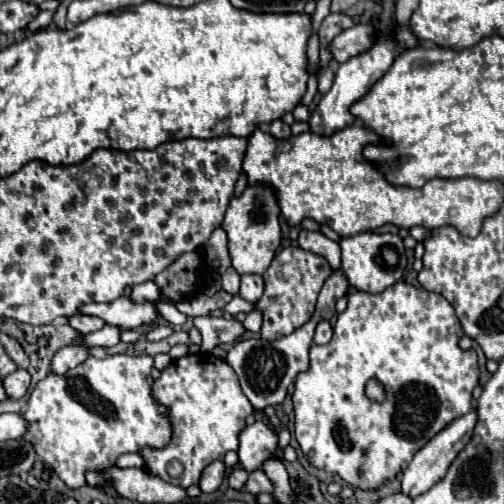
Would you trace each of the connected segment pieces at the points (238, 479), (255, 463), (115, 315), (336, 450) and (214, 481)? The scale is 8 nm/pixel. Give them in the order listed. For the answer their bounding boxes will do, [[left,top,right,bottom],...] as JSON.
[[229,469,247,491],[239,421,279,473],[79,297,161,329],[291,281,479,489],[199,461,225,493]]

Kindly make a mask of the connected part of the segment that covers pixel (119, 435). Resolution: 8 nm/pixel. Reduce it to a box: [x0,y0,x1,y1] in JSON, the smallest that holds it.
[23,355,171,487]

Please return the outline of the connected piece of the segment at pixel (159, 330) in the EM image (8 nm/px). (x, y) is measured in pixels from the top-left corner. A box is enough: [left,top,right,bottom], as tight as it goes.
[147,325,173,341]

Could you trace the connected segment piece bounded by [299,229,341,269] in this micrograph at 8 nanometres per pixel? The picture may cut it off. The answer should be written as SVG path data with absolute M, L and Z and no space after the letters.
M301 229L301 233L299 233L299 245L301 245L305 251L311 251L311 253L315 253L315 255L323 255L333 269L339 269L339 267L341 267L339 243L327 239L323 233Z

